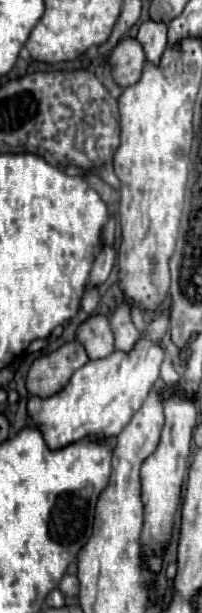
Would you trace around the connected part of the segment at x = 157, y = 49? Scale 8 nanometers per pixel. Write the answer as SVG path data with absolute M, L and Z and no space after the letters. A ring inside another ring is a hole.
M148 18L146 22L142 22L142 26L138 28L138 42L144 48L144 54L150 62L158 64L168 40L166 40L166 24L164 22L156 22L152 18Z

